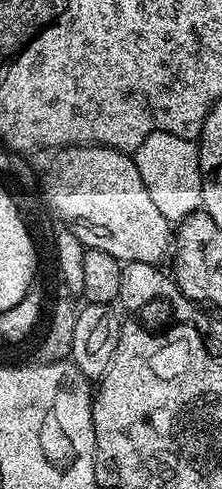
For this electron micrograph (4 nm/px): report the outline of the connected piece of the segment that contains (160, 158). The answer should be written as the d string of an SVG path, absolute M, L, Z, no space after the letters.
M153 131L133 152L132 158L140 177L144 177L144 189L148 189L152 202L171 224L177 225L192 212L202 207L202 174L195 140L176 137L172 133Z

